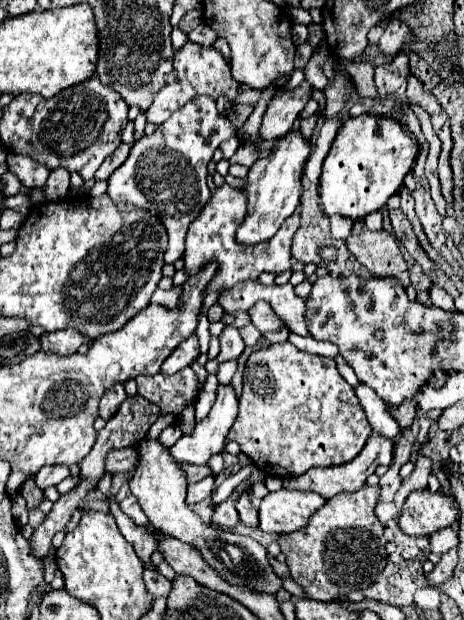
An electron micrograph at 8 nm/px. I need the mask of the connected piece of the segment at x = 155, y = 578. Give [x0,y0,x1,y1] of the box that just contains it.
[144,568,172,598]

